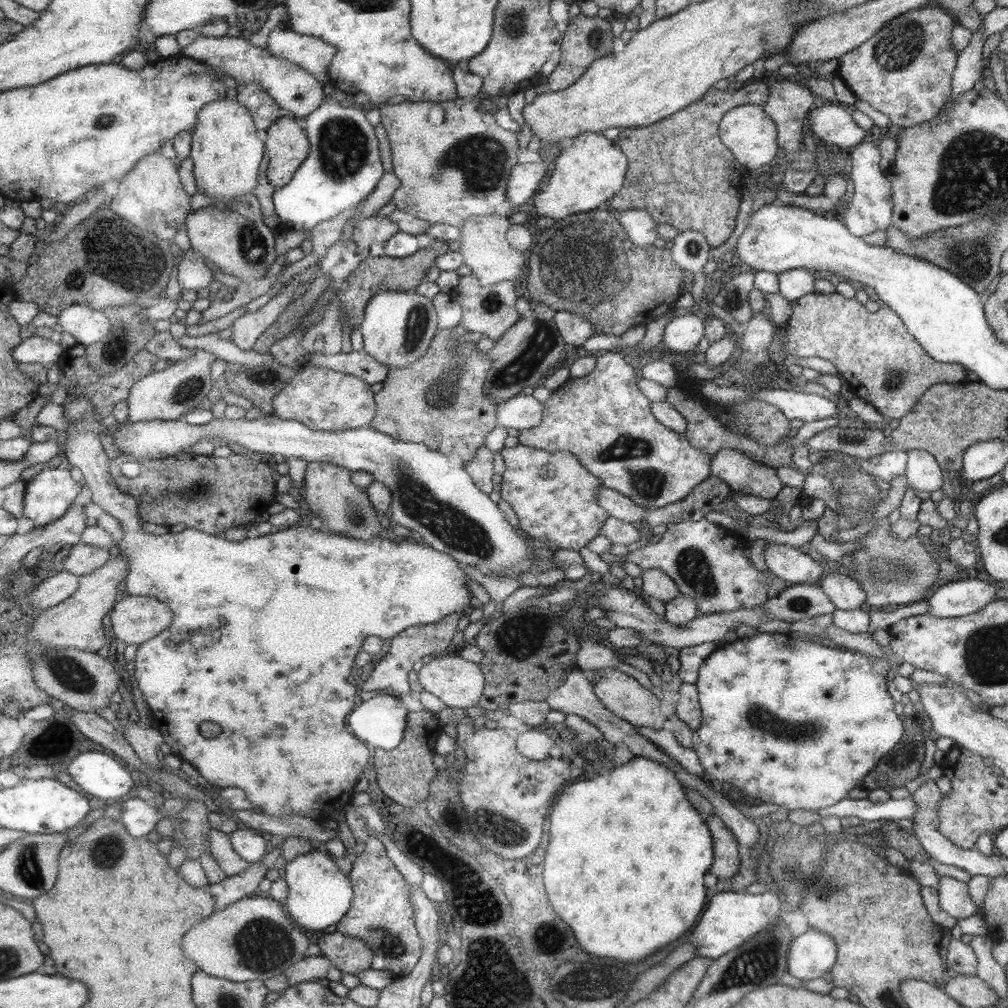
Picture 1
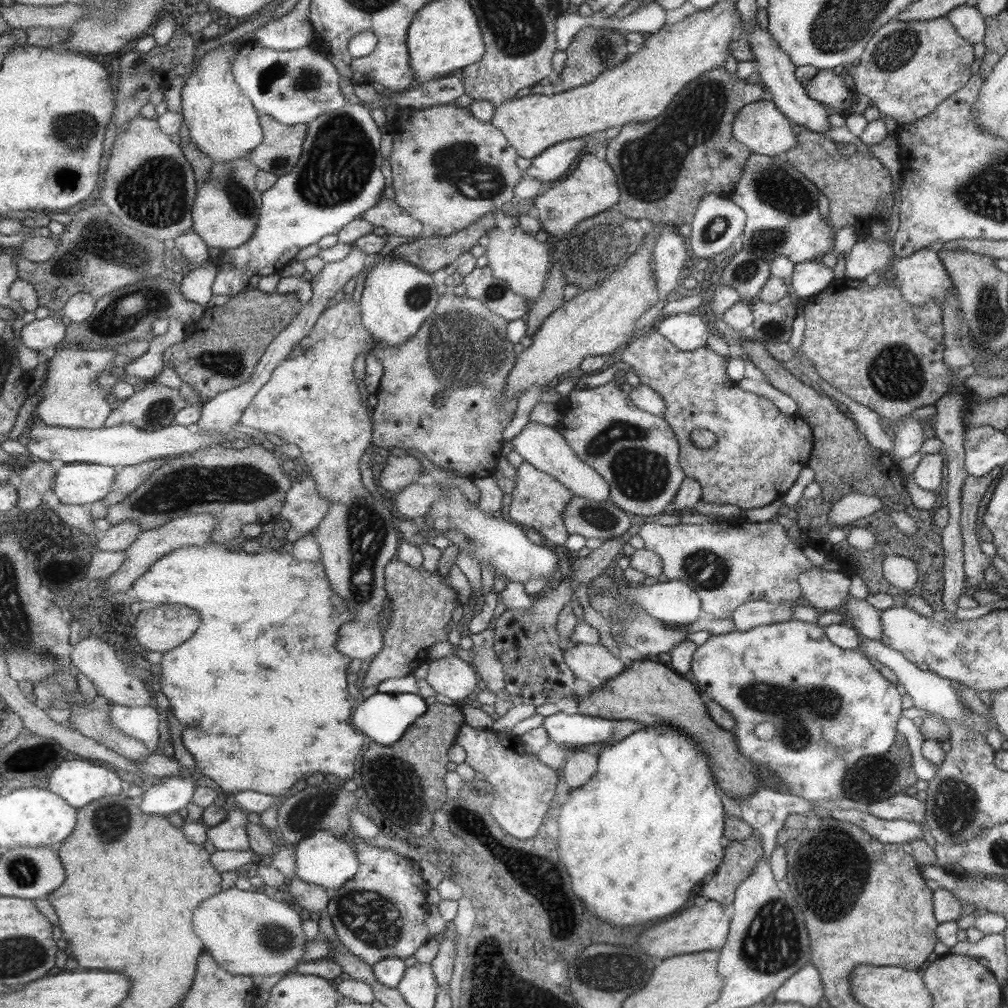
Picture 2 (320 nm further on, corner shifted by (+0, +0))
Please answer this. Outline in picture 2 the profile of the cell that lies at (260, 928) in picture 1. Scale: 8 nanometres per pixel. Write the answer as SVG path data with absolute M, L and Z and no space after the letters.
M233 887L223 890L208 898L195 910L196 933L205 944L205 951L211 953L225 970L236 975L287 975L297 966L305 954L307 937L303 933L303 918L289 908L290 901L277 902L271 897L269 890L264 888L257 891L240 890Z

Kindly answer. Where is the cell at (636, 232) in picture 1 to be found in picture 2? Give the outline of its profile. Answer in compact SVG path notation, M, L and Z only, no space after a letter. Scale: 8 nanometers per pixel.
M662 225L661 233L657 235L657 243L653 245L653 271L659 298L675 291L677 276L684 264L691 263L692 255L687 249L687 242L671 225Z

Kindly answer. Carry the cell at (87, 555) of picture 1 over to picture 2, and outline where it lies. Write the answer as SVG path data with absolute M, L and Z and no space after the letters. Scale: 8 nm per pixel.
M124 520L112 525L105 534L101 535L95 549L103 552L126 551L143 531L140 522Z

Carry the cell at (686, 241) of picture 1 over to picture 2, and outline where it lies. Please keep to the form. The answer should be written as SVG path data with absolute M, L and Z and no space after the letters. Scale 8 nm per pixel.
M711 193L704 194L696 207L695 216L690 222L691 233L686 239L692 260L705 259L711 255L721 260L728 253L732 242L740 237L745 221L745 213L729 197L720 197Z

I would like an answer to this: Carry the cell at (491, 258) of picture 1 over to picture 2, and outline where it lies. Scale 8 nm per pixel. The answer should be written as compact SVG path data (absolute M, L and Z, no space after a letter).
M518 226L507 232L494 228L486 236L489 244L485 248L485 255L488 259L487 266L492 270L493 276L505 281L515 294L530 302L538 298L544 292L546 278L551 271L551 258L547 246L535 240L534 236L524 234Z

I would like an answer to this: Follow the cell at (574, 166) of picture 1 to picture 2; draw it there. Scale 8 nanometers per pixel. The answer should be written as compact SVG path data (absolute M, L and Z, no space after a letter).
M591 151L581 154L576 168L569 173L568 177L554 187L540 194L533 201L533 208L537 208L540 228L553 236L563 236L576 228L581 221L603 213L607 208L620 198L620 188L615 184L612 168L605 161L597 160Z

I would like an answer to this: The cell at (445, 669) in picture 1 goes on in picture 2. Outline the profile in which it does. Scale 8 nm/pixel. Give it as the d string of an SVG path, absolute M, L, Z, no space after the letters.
M454 654L429 663L425 678L436 693L454 701L465 700L482 687L475 666L469 665Z

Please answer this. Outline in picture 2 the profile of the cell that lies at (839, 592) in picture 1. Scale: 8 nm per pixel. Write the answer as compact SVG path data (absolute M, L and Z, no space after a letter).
M849 599L845 603L845 612L851 616L850 626L856 629L861 637L871 641L879 641L882 636L882 627L880 622L880 612L871 604L866 604L864 600Z

